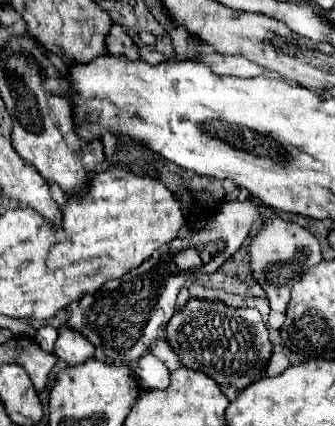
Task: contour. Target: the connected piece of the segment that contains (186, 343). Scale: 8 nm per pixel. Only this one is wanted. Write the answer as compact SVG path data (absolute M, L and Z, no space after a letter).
M189 299L185 309L175 313L167 325L167 339L173 345L175 353L181 357L181 363L189 369L197 369L211 379L215 379L219 385L229 383L235 389L243 389L249 383L257 381L263 377L265 363L271 357L271 343L269 335L265 329L265 323L259 315L257 309L233 309L223 303L213 303L213 301L199 301L199 299Z

